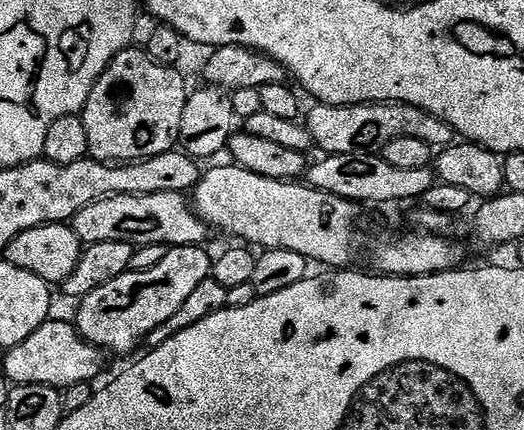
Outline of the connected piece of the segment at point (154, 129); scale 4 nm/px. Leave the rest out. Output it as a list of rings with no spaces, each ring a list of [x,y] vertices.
[[[128,48],[120,52],[105,68],[105,72],[93,84],[89,100],[82,112],[85,133],[89,135],[88,155],[94,161],[108,164],[126,164],[137,162],[141,158],[152,158],[161,152],[172,149],[179,141],[181,112],[185,112],[185,100],[189,85],[174,66],[157,64],[151,59],[146,49]]]

